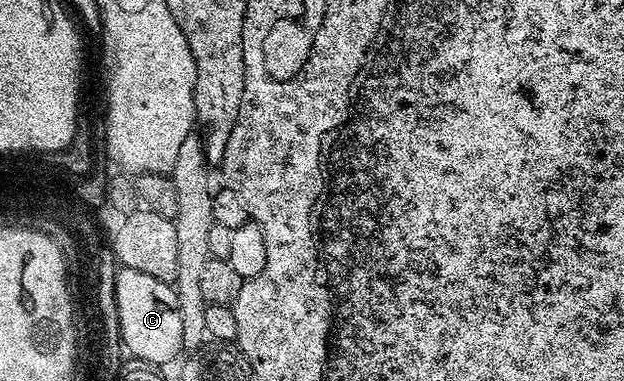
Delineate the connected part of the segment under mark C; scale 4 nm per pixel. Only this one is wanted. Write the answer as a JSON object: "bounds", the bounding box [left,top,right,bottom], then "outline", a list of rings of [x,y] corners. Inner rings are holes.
{"bounds":[114,268,184,364],"outline":[[[122,268],[114,275],[115,307],[118,309],[118,324],[121,330],[121,345],[133,357],[163,364],[177,356],[183,349],[184,324],[180,324],[178,291],[169,282],[156,280],[136,268]]]}

